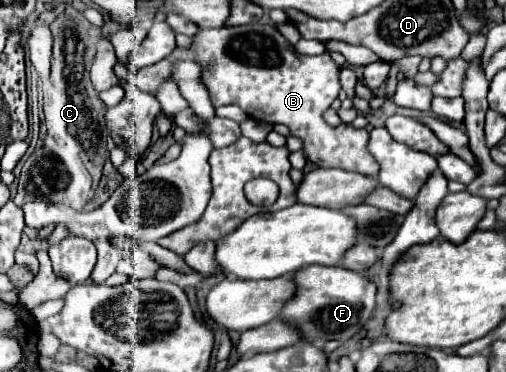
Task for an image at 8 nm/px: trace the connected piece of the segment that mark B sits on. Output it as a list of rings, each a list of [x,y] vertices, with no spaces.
[[[246,24],[246,26],[226,26],[200,30],[190,48],[176,46],[164,60],[142,68],[134,84],[152,96],[158,88],[172,80],[174,62],[196,62],[202,68],[202,84],[210,92],[212,106],[236,104],[250,118],[268,124],[286,124],[290,134],[304,142],[304,154],[310,162],[320,168],[342,168],[350,172],[360,172],[366,176],[378,176],[378,162],[370,158],[368,140],[370,132],[356,130],[351,124],[328,126],[322,118],[324,110],[330,108],[332,100],[338,96],[338,66],[328,52],[320,56],[298,56],[294,48],[284,40],[276,26],[270,24]]]

